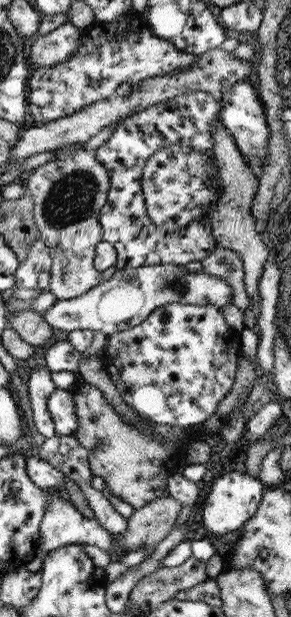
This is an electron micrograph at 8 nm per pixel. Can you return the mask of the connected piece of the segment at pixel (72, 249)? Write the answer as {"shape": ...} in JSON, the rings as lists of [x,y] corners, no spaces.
{"shape":[[[70,142],[68,146],[54,150],[54,158],[42,166],[31,171],[26,186],[34,200],[34,224],[38,228],[39,236],[44,238],[46,248],[50,250],[52,258],[51,281],[48,290],[54,294],[57,300],[70,300],[81,297],[94,285],[103,280],[102,274],[94,266],[95,248],[102,241],[102,227],[99,222],[99,214],[107,201],[108,188],[110,188],[110,173],[96,159],[96,149],[89,148],[87,142]]]}

